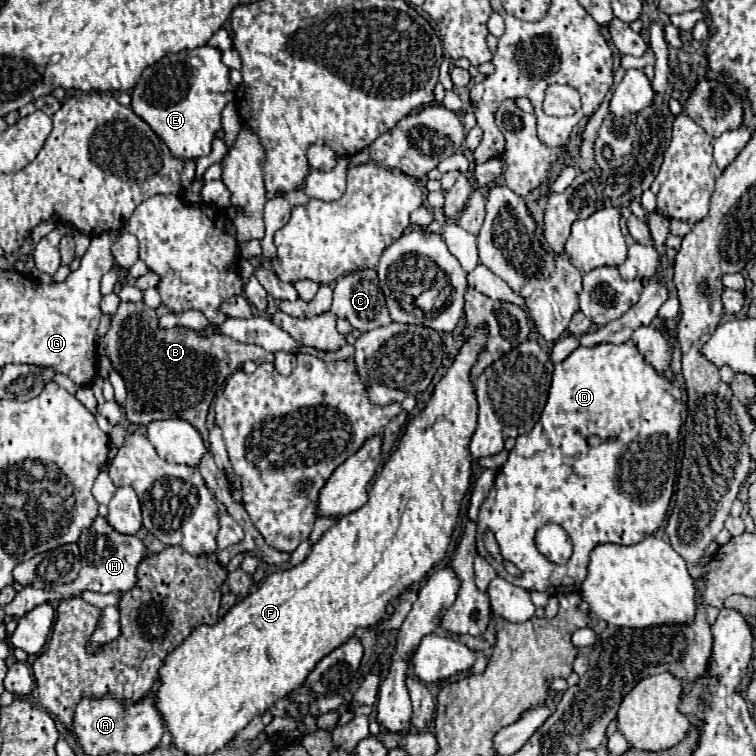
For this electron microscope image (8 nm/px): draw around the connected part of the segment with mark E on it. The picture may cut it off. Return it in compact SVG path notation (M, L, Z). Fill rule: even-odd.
M200 46L196 50L182 50L178 54L168 54L156 66L148 66L132 92L132 110L150 124L150 128L166 142L176 158L200 158L210 154L214 134L220 130L220 114L224 106L232 100L232 84L228 80L230 68L220 62L220 50L212 46ZM190 58L198 58L200 66L192 66Z

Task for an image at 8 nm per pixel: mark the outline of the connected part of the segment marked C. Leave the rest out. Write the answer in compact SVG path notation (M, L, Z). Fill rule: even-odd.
M372 268L358 270L358 272L346 274L340 280L336 280L334 302L332 302L330 312L338 318L346 318L352 324L352 328L356 328L360 332L368 332L368 330L380 328L380 326L388 326L390 316L388 316L388 308L386 308L386 302L384 302L382 288L378 284L376 270L372 270Z

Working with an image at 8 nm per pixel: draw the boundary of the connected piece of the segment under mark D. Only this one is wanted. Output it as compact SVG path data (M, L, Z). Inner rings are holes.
M632 340L590 348L578 346L566 360L554 364L552 386L540 420L528 434L516 438L516 446L512 448L506 464L498 470L496 482L480 506L476 522L478 554L494 566L498 576L514 586L548 594L568 594L580 590L586 578L590 550L596 544L612 542L630 546L654 534L664 522L674 494L674 448L680 448L678 436L682 426L680 396L682 390L674 386L666 374L656 372L656 368L636 350ZM548 522L564 526L574 546L574 554L564 566L544 558L534 544L536 530ZM486 528L494 532L504 560L512 562L520 570L518 576L508 574L508 570L486 552L482 542L482 532Z

